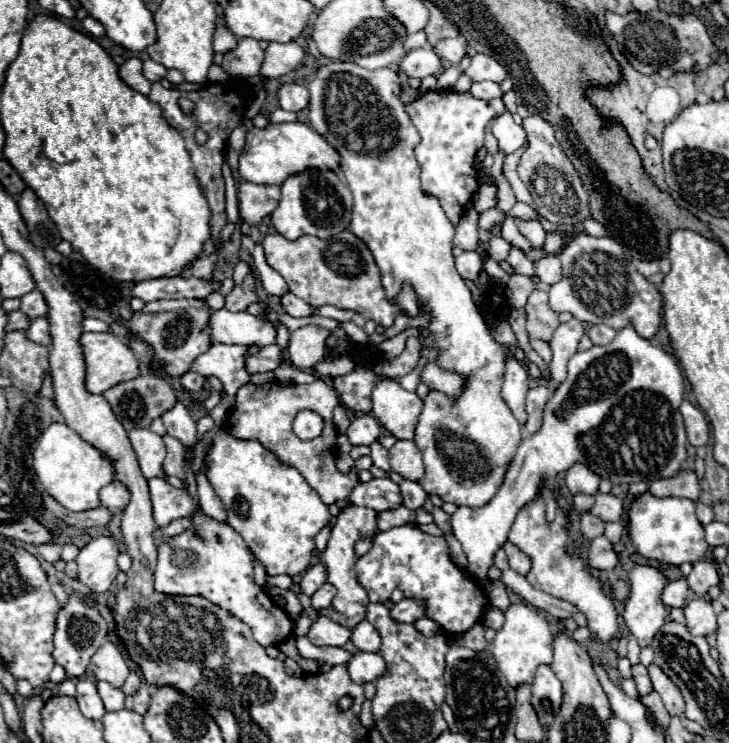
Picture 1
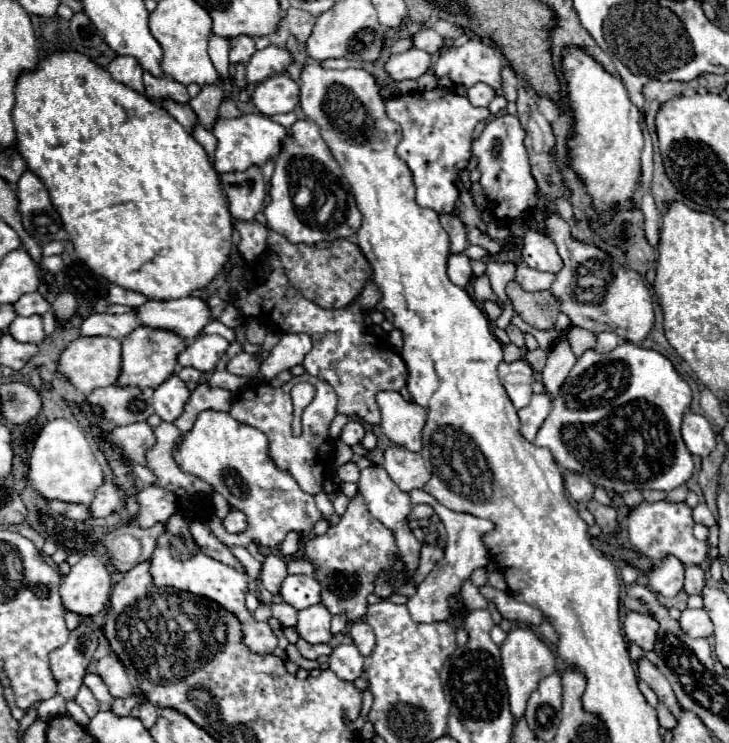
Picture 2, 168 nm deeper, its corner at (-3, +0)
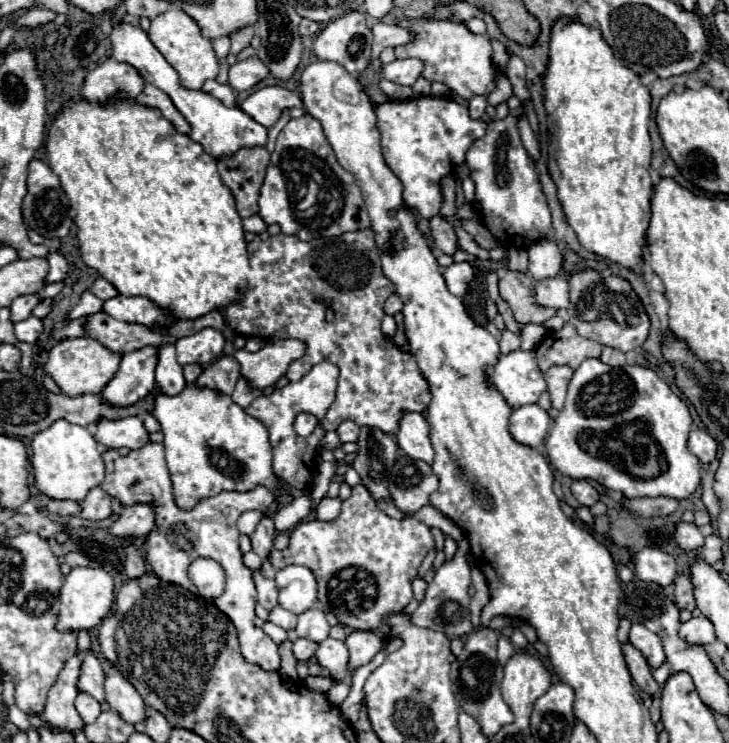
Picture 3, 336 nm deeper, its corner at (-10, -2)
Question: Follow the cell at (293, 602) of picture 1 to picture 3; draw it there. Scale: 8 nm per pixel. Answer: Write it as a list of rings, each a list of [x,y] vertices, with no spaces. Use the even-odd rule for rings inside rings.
[[[310,607],[308,611],[298,615],[298,623],[296,623],[298,637],[306,637],[318,643],[328,637],[328,631],[330,631],[330,625],[326,621],[326,615],[318,607]]]

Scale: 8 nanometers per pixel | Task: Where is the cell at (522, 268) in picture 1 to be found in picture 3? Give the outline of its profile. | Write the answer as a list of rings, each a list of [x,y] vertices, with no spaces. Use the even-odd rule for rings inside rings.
[[[564,277],[542,279],[536,283],[538,305],[552,309],[568,309],[568,281]]]

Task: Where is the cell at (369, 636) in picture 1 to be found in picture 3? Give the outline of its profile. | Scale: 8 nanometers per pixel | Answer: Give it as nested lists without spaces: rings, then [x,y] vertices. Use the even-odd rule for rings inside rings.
[[[352,631],[344,643],[350,653],[350,659],[348,659],[350,671],[366,665],[382,647],[382,639],[374,631]]]

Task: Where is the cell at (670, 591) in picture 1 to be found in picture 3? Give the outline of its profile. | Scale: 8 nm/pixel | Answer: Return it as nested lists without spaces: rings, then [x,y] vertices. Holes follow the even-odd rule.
[[[644,547],[634,555],[634,573],[646,583],[670,585],[676,577],[676,561],[654,547]]]

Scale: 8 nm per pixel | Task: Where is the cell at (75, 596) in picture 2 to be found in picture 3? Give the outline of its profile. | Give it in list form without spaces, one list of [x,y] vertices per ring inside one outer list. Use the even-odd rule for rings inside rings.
[[[74,567],[62,581],[62,587],[58,591],[60,595],[60,613],[58,613],[58,631],[62,633],[72,633],[72,631],[82,631],[78,633],[76,641],[76,653],[88,651],[90,649],[90,635],[88,629],[94,629],[96,625],[102,623],[102,619],[110,613],[112,601],[114,601],[114,581],[104,569],[92,569],[92,567]]]

